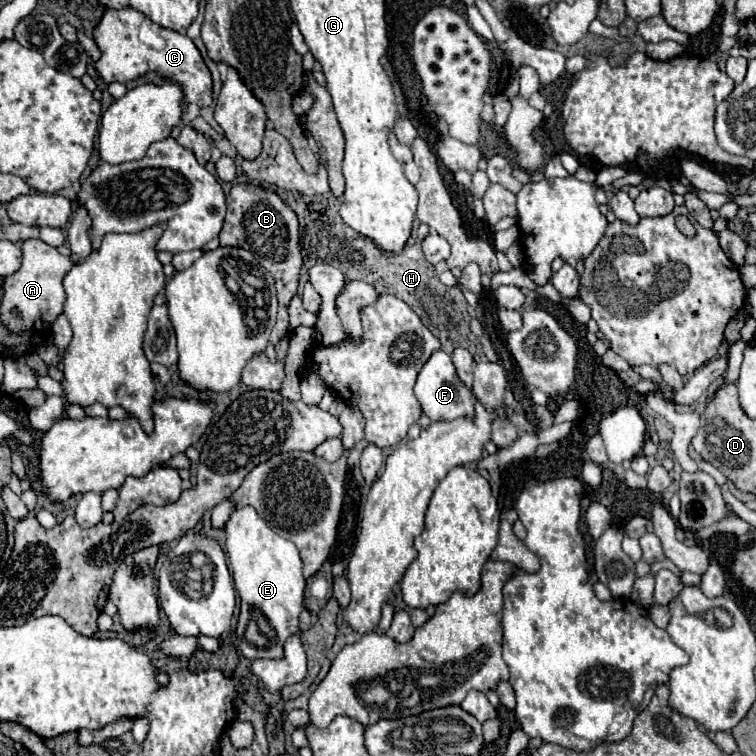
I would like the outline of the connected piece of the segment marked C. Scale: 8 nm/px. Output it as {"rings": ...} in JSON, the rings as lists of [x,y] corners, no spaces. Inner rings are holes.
{"rings":[[[132,7],[124,9],[106,9],[100,23],[94,27],[94,41],[98,49],[102,51],[102,57],[94,61],[96,71],[106,83],[128,83],[134,81],[148,71],[158,73],[160,77],[176,83],[182,87],[184,101],[186,103],[196,103],[198,107],[208,107],[212,103],[212,77],[210,71],[192,43],[188,35],[182,35],[172,29],[164,29],[160,25],[150,23],[146,15]],[[144,25],[150,25],[152,31],[156,33],[156,39],[140,39],[140,31]]]}

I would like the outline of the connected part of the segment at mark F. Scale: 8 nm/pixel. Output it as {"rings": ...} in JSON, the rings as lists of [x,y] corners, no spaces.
{"rings":[[[436,351],[436,353],[426,361],[426,365],[422,367],[422,371],[420,371],[420,375],[418,375],[414,393],[416,393],[416,399],[418,399],[420,405],[422,405],[424,415],[426,415],[430,421],[452,421],[452,419],[458,419],[458,417],[474,419],[474,403],[476,403],[476,397],[474,397],[474,393],[460,381],[460,377],[456,375],[456,369],[454,369],[454,365],[452,365],[452,357],[450,357],[448,353],[444,353],[444,351]]]}

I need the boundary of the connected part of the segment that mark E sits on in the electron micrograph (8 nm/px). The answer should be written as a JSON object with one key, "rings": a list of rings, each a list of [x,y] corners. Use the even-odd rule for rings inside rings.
{"rings":[[[242,507],[236,509],[226,523],[226,551],[230,573],[242,601],[236,627],[236,637],[240,641],[238,651],[250,661],[282,659],[284,643],[300,631],[298,615],[304,607],[306,579],[296,545],[276,535],[254,507]]]}

